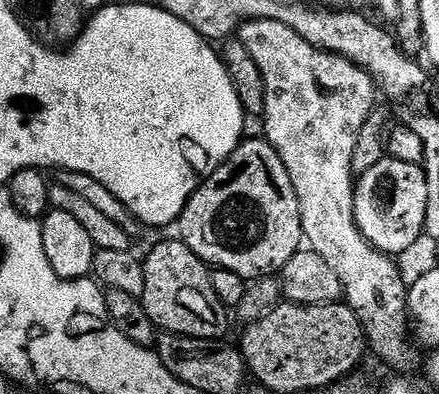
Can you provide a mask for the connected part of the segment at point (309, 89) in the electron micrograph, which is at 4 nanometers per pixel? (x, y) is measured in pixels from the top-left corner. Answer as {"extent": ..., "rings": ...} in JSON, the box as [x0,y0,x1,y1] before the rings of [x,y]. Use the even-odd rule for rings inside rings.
{"extent":[239,20,417,369],"rings":[[[251,20],[246,21],[241,25],[239,30],[239,38],[245,44],[245,49],[249,52],[251,60],[257,64],[257,69],[261,72],[261,77],[265,80],[265,133],[270,145],[275,147],[275,151],[279,155],[279,159],[283,159],[283,163],[287,167],[287,171],[291,175],[291,183],[295,187],[295,195],[299,199],[299,211],[301,212],[301,222],[303,223],[303,231],[305,232],[304,240],[307,242],[308,248],[317,252],[327,261],[328,266],[335,271],[341,280],[344,289],[344,300],[347,302],[353,314],[361,321],[361,327],[365,331],[365,340],[368,348],[373,349],[386,361],[389,365],[394,365],[397,369],[405,369],[408,365],[413,365],[417,361],[417,353],[413,350],[413,345],[409,342],[409,329],[411,333],[411,316],[409,311],[409,294],[404,279],[401,277],[401,272],[398,269],[398,262],[394,260],[388,253],[381,253],[378,249],[373,248],[373,244],[364,237],[359,231],[359,227],[355,223],[355,211],[353,210],[353,191],[355,188],[355,174],[352,169],[352,159],[354,158],[355,149],[359,143],[360,132],[363,131],[365,125],[370,124],[369,116],[373,113],[373,108],[379,100],[379,90],[371,74],[367,69],[361,68],[353,61],[349,61],[345,57],[341,57],[337,53],[327,53],[321,49],[316,49],[308,42],[307,38],[301,38],[289,26],[285,26],[281,22],[267,20]]]}

